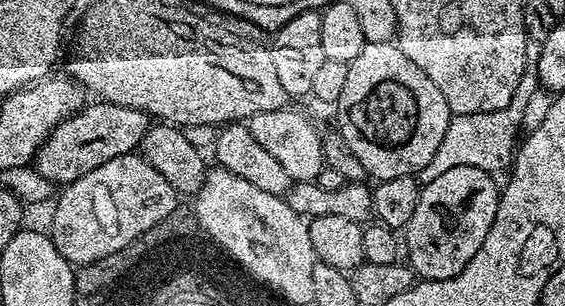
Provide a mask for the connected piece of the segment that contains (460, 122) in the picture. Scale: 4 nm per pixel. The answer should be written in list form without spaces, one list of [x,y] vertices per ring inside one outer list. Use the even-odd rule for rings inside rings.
[[[527,38],[525,42],[525,66],[515,95],[508,105],[494,112],[470,113],[453,115],[450,119],[444,139],[437,148],[436,155],[428,162],[418,175],[419,183],[426,185],[444,175],[449,169],[458,167],[476,167],[482,171],[499,173],[498,170],[509,169],[516,156],[516,149],[521,135],[525,109],[529,98],[540,88],[539,62],[542,42]],[[519,134],[519,138],[518,138]],[[518,138],[518,139],[517,139]]]

